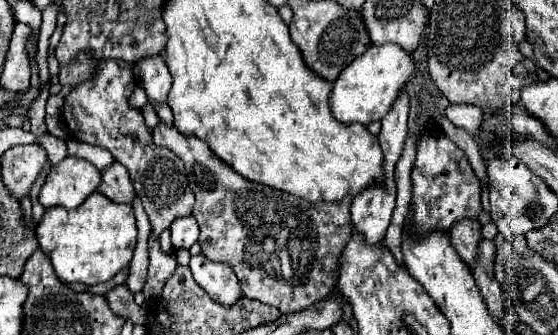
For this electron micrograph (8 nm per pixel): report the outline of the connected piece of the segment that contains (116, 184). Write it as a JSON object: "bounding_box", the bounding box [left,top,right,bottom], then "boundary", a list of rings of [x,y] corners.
{"bounding_box":[97,162,135,202],"boundary":[[[113,162],[101,172],[101,184],[97,192],[105,194],[113,202],[131,202],[135,196],[133,184],[129,180],[129,172],[123,164]]]}

